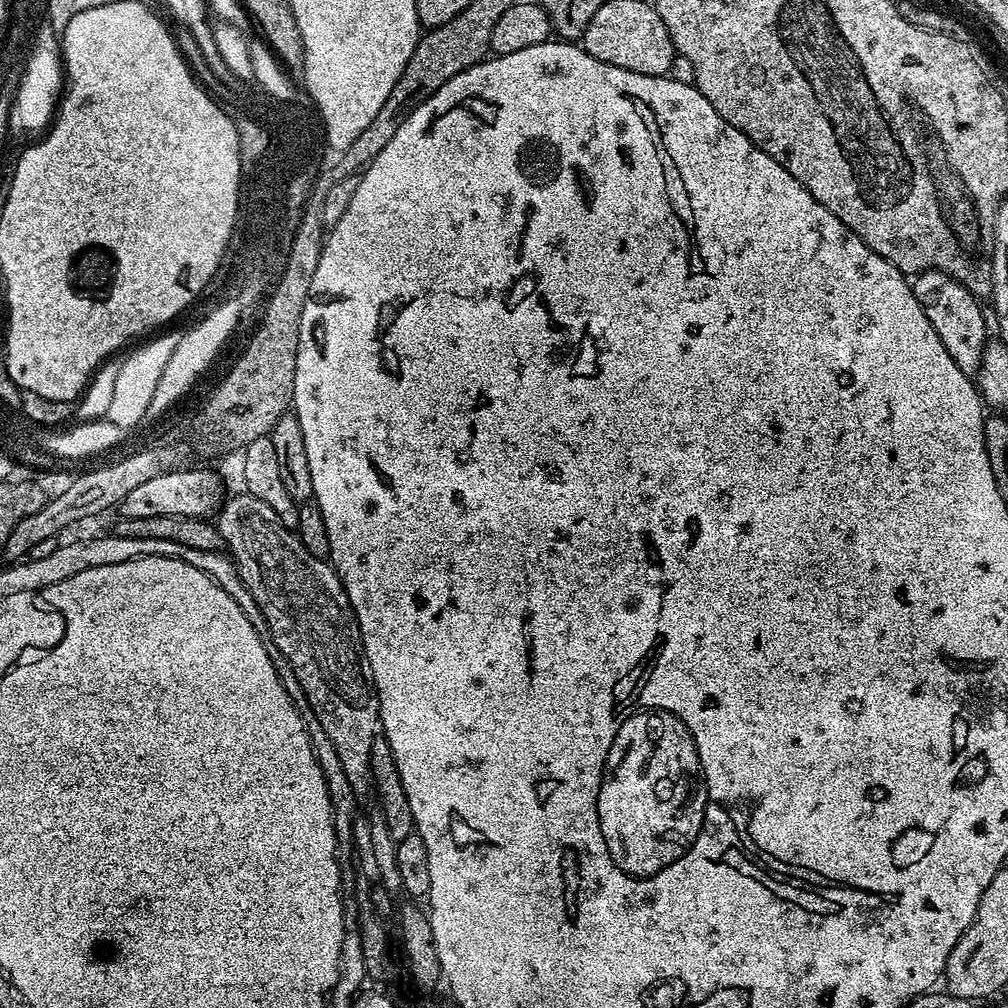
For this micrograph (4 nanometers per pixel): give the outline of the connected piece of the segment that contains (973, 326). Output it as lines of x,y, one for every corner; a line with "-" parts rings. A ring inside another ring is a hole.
922,272
911,281
914,298
918,298
918,306
930,318
930,326
934,326
938,338
942,338
942,346
946,346
946,354
958,362
962,371
975,374
980,368
982,350
990,333
984,325
984,312
980,309
981,301
962,282
944,272

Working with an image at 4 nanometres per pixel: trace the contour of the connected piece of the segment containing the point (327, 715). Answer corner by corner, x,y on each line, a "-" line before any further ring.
241,494
233,500
232,497
225,499
214,523
246,590
254,594
254,602
258,602
266,618
274,646
278,646
282,658
290,662
290,670
294,670
294,678
298,678
298,686
302,686
302,694
306,694
308,711
314,714
314,718
318,718
322,730
326,730
326,738
330,738
330,746
334,746
334,754
338,754
338,762
342,762
342,770
354,794
364,798
372,788
370,746
374,746
374,738
380,732
380,707
376,687
372,685
372,674
364,659
360,627
340,578
336,575
336,569
327,559
314,558
314,554
306,550
299,535
293,529
282,526
278,514
274,514
266,502
253,496

